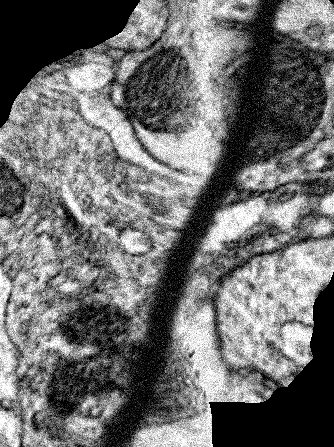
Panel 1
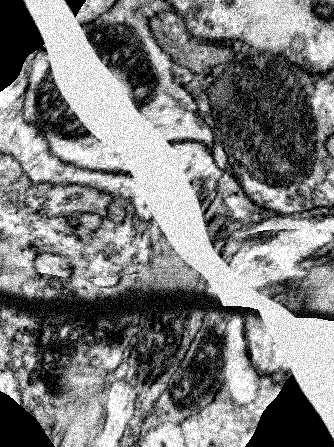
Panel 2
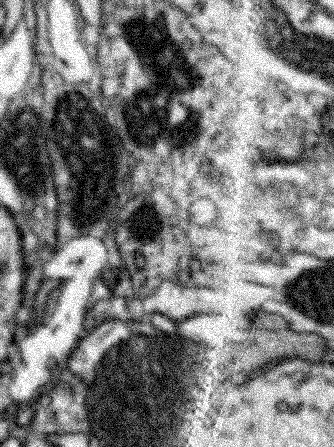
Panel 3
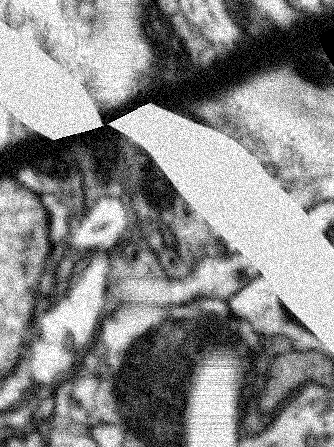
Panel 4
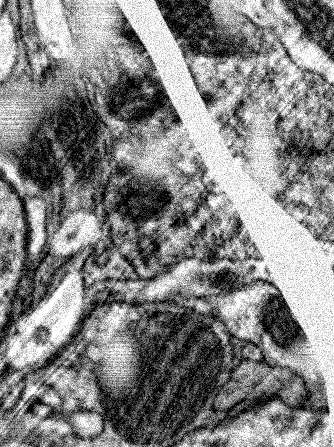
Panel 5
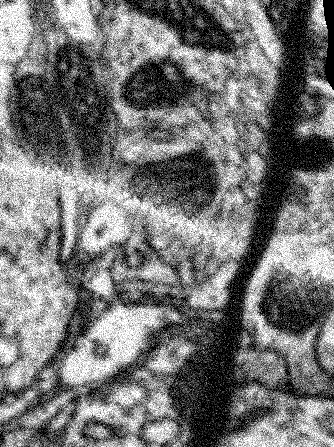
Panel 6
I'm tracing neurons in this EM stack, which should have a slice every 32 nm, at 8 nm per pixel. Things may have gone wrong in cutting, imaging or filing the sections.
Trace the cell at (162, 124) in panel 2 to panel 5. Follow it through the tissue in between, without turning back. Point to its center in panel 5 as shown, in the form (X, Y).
(288, 330)

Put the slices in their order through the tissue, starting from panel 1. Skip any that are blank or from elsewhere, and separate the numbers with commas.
1, 2, 3, 4, 5, 6

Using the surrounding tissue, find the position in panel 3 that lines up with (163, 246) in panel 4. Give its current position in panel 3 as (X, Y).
(136, 271)

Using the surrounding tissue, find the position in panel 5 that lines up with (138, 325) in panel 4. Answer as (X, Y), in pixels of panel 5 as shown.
(117, 322)

